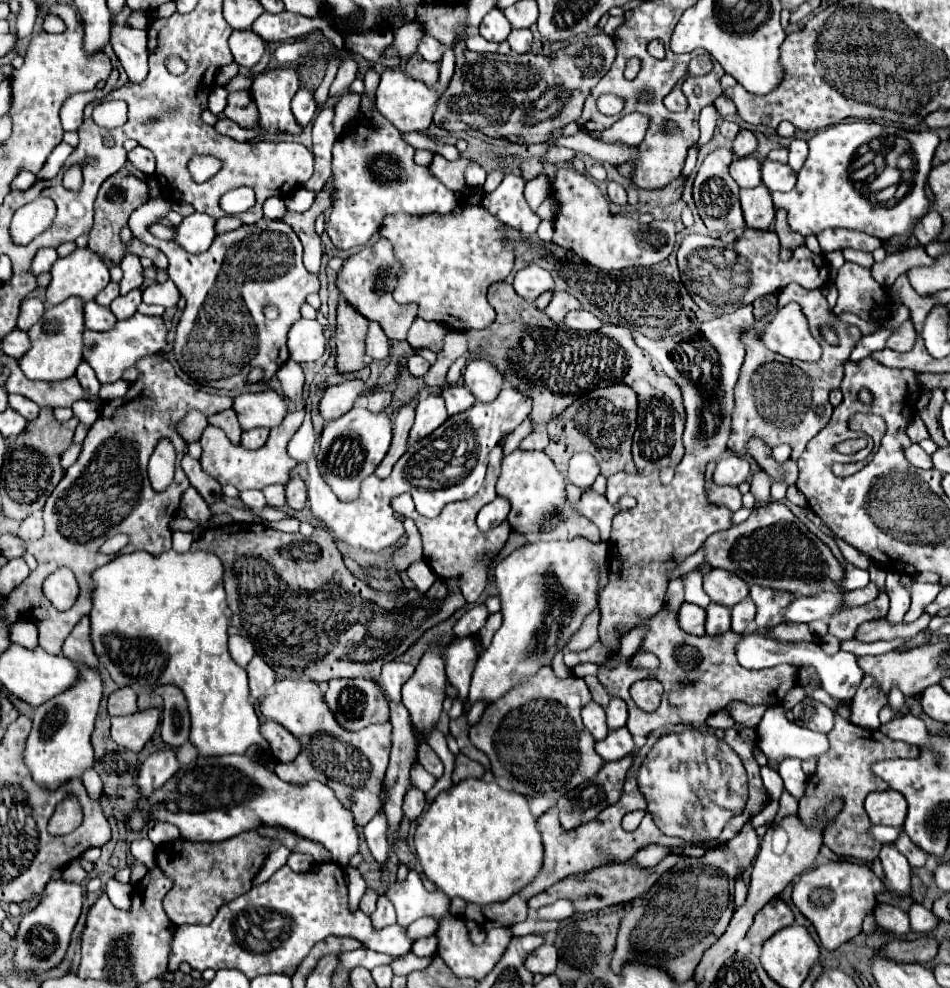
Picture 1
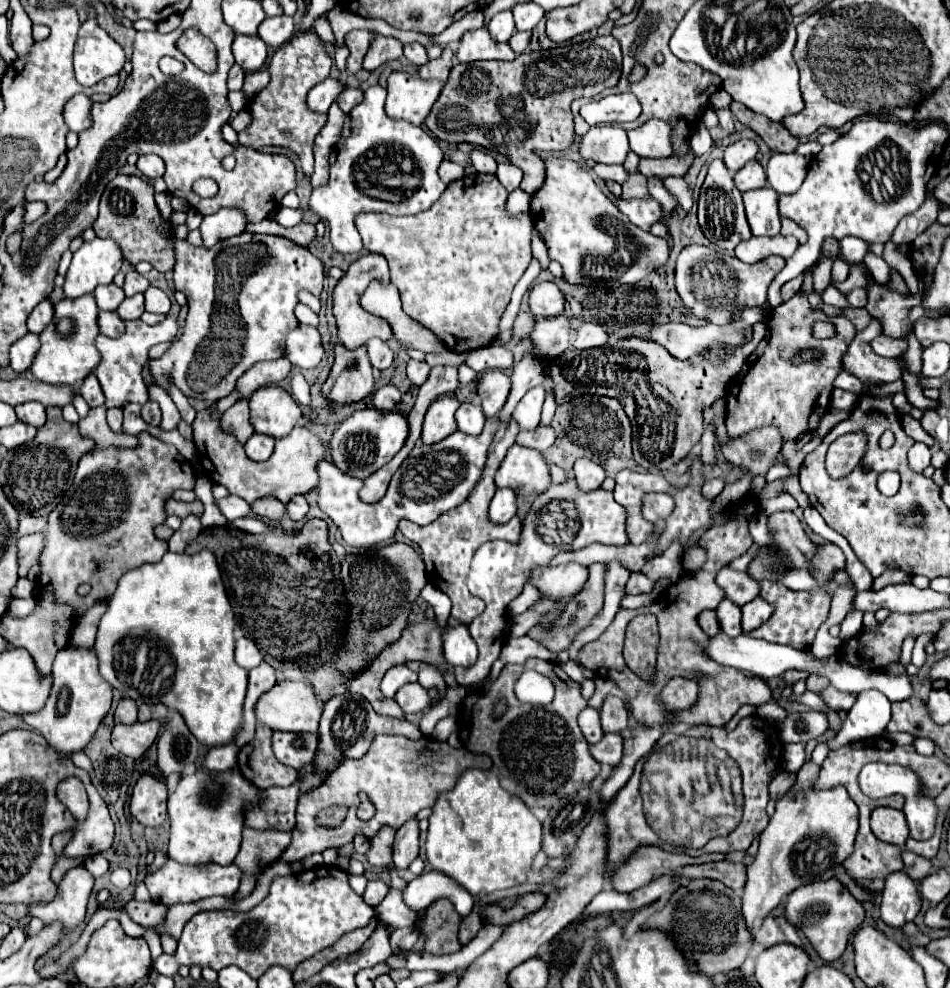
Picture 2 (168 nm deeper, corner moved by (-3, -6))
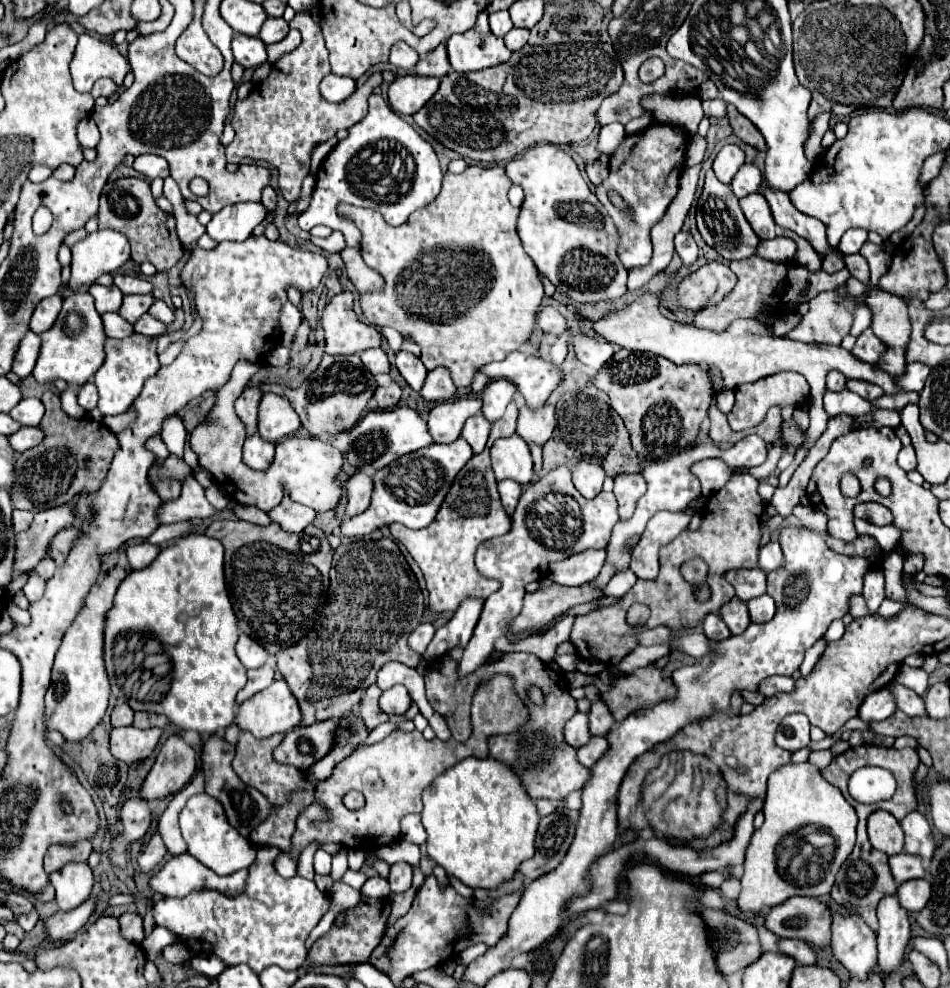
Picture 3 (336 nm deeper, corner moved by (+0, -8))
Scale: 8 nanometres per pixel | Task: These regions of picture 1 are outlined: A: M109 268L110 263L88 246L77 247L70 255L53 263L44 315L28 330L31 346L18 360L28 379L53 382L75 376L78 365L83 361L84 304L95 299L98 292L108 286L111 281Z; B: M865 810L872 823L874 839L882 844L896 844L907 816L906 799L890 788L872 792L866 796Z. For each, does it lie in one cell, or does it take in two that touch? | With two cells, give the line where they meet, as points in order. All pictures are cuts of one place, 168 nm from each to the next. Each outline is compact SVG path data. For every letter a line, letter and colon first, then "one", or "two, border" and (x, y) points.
A: two, border (84, 302), (78, 296), (72, 295), (55, 304), (46, 305)
B: two, border (872, 826), (874, 824), (883, 824), (902, 828)

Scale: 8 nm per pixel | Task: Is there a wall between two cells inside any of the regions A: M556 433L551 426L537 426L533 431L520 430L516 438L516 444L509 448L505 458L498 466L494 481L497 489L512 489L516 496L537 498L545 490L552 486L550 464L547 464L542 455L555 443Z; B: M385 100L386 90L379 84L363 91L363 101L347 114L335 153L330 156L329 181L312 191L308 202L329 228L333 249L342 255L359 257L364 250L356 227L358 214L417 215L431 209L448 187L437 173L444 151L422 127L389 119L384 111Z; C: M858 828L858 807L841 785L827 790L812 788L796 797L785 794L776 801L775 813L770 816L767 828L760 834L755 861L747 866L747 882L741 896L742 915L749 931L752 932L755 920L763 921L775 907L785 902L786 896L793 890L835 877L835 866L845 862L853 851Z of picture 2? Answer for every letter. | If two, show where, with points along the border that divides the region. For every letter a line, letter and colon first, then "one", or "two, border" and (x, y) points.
A: two, border (516, 444), (534, 448), (542, 453)
B: one
C: one

